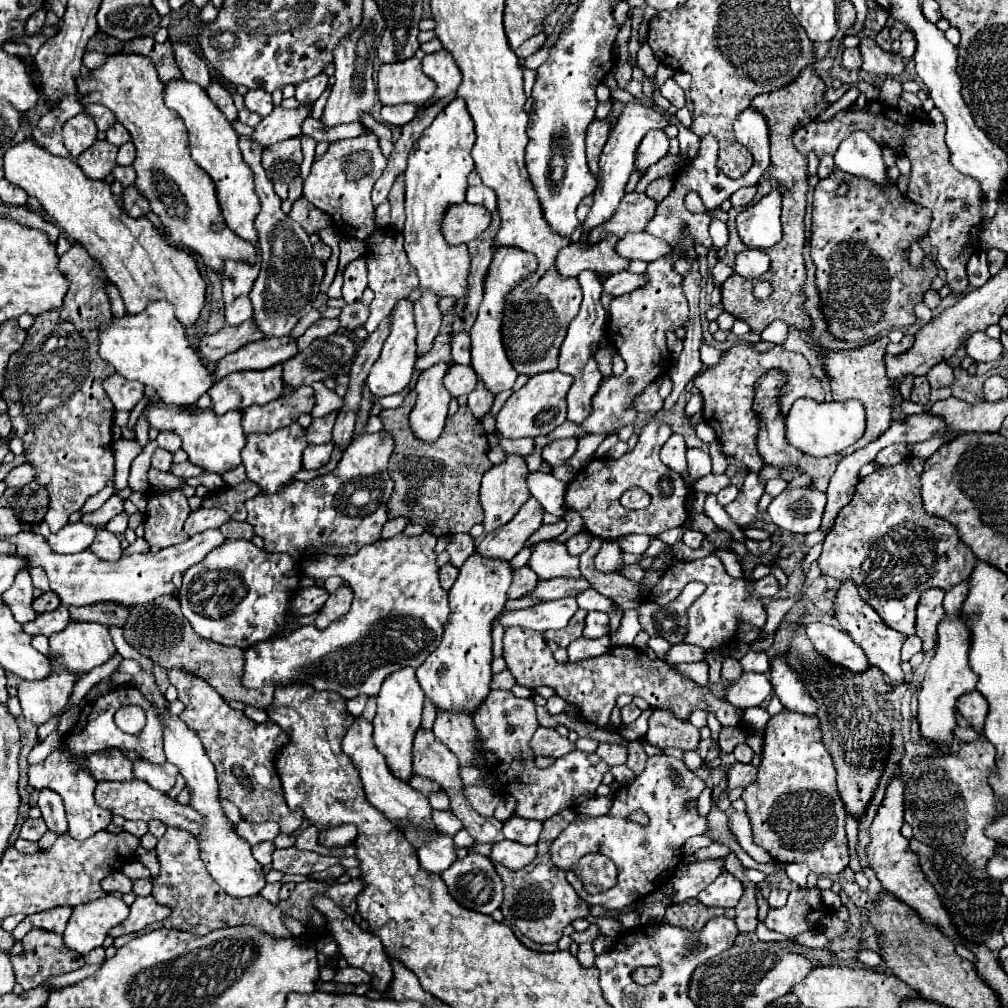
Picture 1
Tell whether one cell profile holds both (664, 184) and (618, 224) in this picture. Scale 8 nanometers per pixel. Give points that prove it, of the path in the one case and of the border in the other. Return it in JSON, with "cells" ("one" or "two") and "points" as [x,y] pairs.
{"cells":"two","points":[[645,193],[647,194],[647,196],[649,196],[649,198],[655,200],[657,204]]}

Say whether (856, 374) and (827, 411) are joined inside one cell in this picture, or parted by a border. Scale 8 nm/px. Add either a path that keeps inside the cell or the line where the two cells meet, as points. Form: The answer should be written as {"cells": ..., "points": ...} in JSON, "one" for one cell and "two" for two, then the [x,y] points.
{"cells":"two","points":[[834,400],[840,402],[851,399],[859,400],[863,404],[866,419],[863,436],[842,453],[839,453],[839,455]]}

